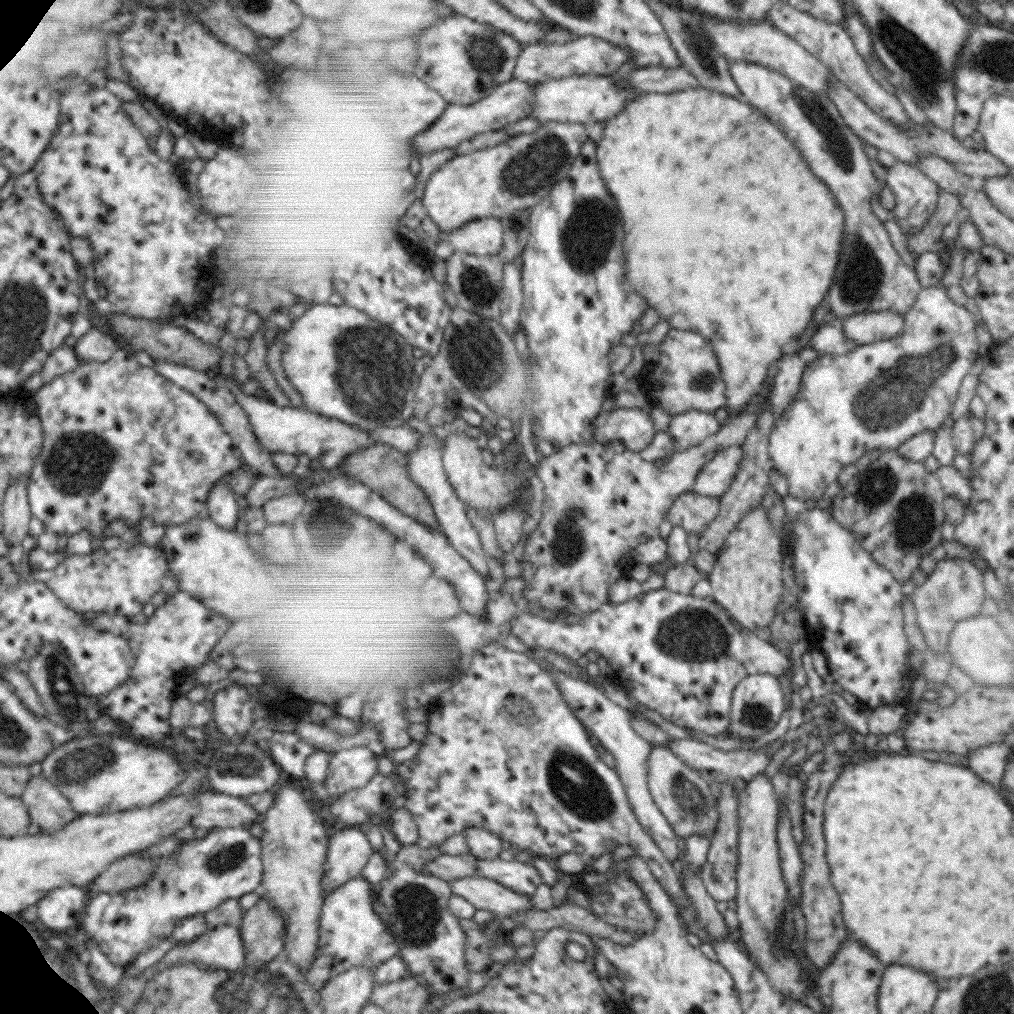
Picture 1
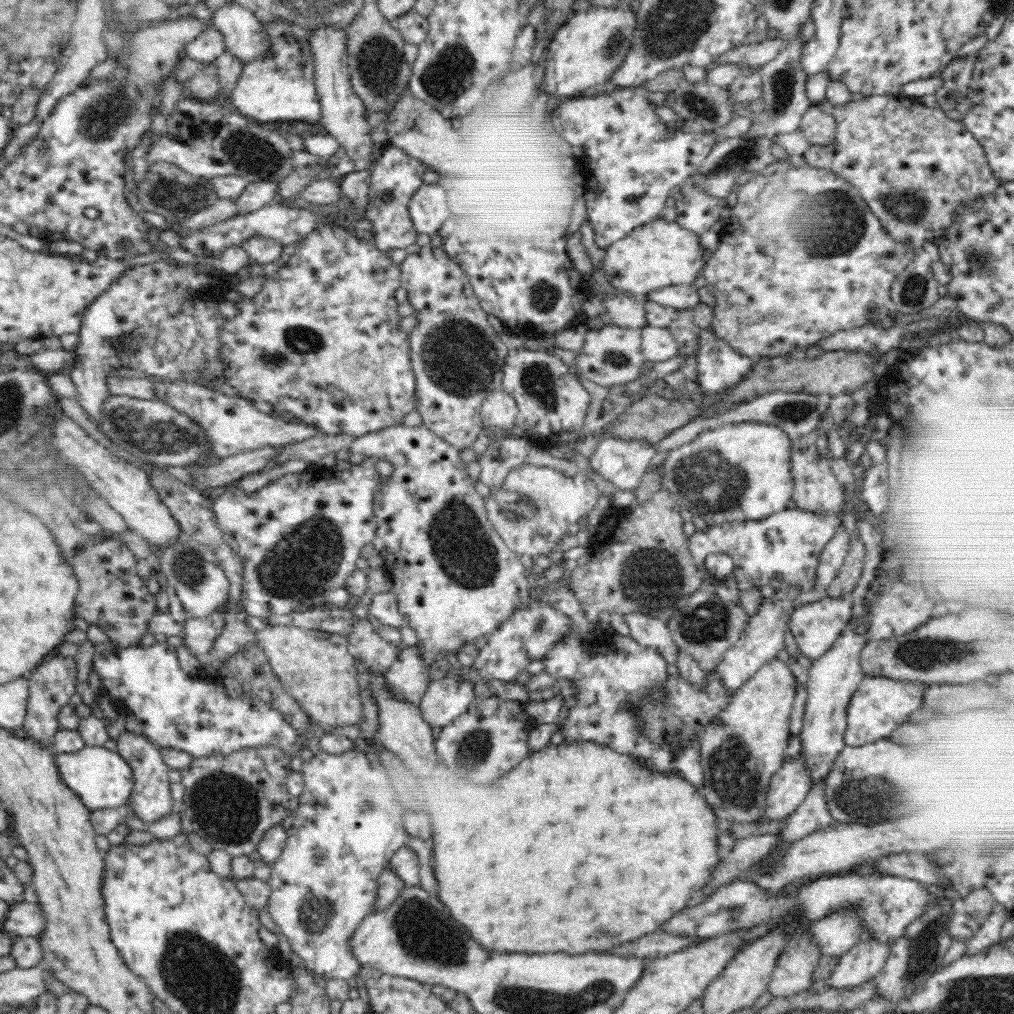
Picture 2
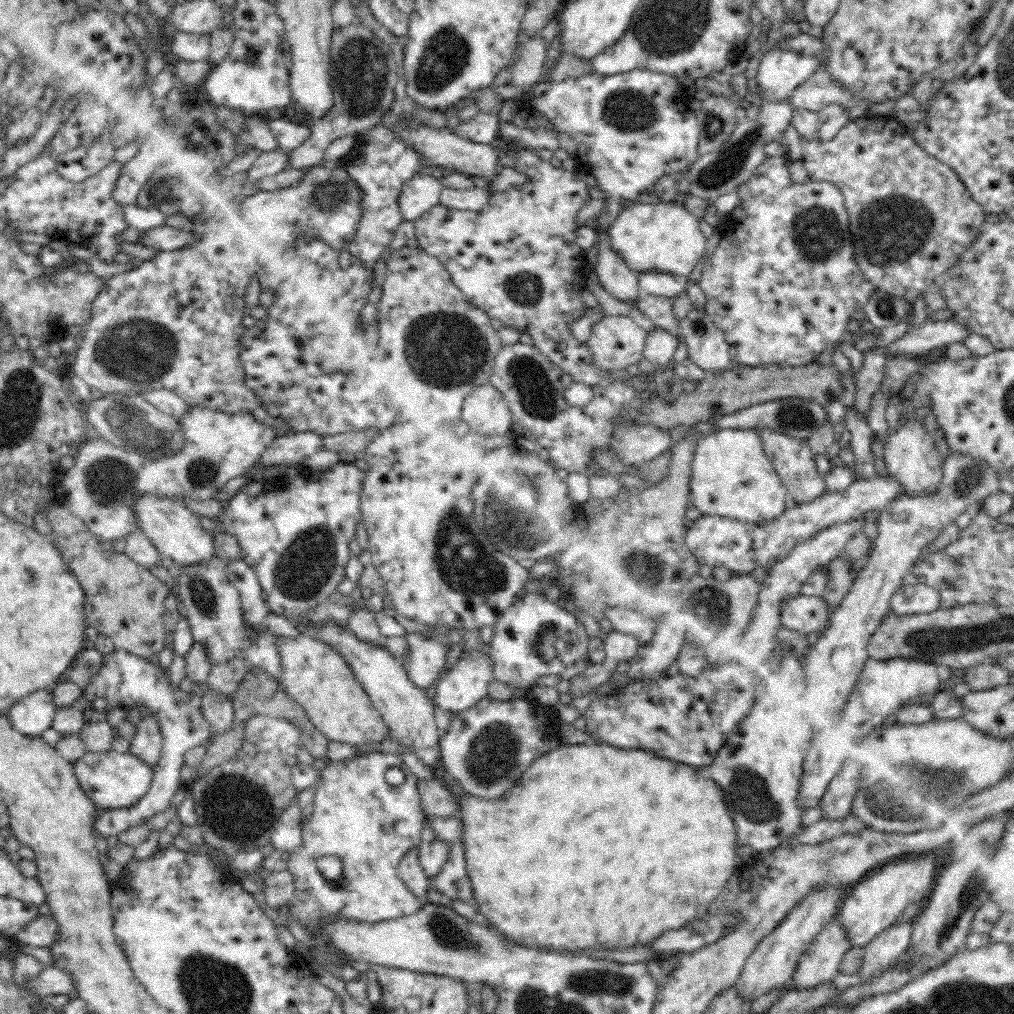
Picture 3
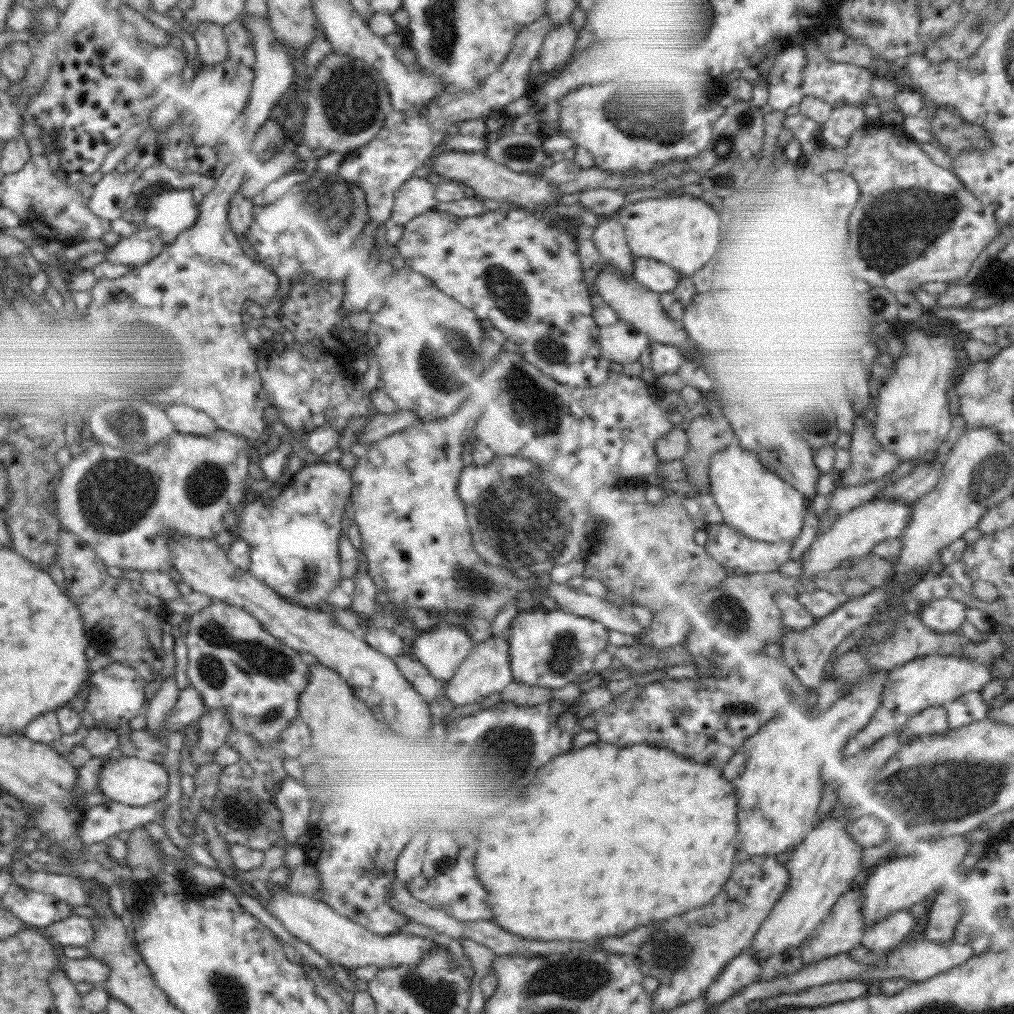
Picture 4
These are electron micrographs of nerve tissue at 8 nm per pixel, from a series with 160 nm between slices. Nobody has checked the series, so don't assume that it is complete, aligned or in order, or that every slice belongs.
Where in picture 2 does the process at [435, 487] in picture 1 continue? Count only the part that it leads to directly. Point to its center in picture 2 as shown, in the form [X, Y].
[625, 463]

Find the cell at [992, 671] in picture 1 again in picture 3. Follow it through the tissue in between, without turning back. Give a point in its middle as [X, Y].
[114, 781]

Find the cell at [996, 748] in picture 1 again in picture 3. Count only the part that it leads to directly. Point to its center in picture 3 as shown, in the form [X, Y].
[35, 715]

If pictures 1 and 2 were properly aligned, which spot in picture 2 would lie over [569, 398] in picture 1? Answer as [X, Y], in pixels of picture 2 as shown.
[557, 634]

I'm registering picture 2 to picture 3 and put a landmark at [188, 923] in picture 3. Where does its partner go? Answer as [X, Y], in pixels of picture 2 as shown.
[183, 921]

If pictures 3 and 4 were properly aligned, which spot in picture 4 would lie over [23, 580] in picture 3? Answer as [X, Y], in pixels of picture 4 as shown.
[25, 597]

